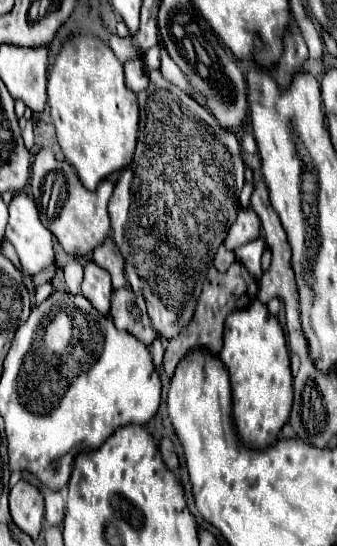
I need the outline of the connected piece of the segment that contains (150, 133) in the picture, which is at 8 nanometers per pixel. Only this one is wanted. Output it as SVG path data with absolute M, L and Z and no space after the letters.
M151 71L149 87L143 89L139 99L139 141L135 157L115 185L109 199L109 217L113 241L125 259L125 277L147 305L147 313L157 335L173 339L193 317L201 281L213 263L213 255L221 245L221 235L227 235L227 221L235 219L239 211L237 193L243 187L245 163L237 137L215 121L215 117L189 97L179 87L163 79L161 71Z

